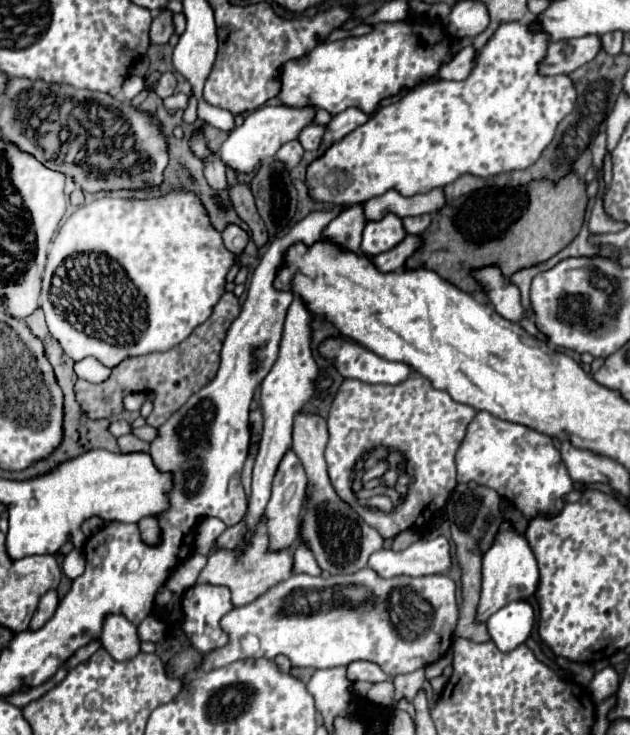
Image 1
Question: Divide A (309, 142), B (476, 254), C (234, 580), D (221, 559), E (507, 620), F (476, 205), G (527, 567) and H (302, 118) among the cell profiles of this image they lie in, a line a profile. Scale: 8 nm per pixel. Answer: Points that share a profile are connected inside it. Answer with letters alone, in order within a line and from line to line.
A
B F
C D
E
G
H

